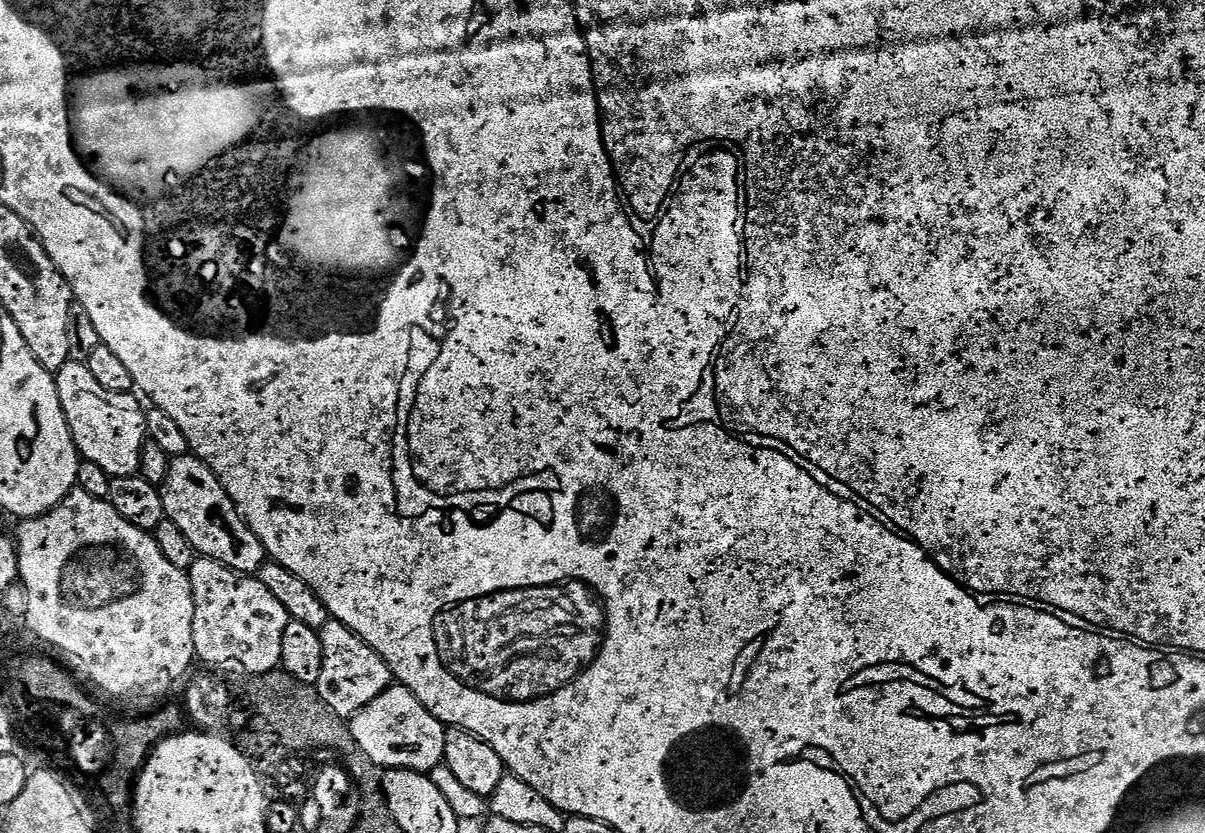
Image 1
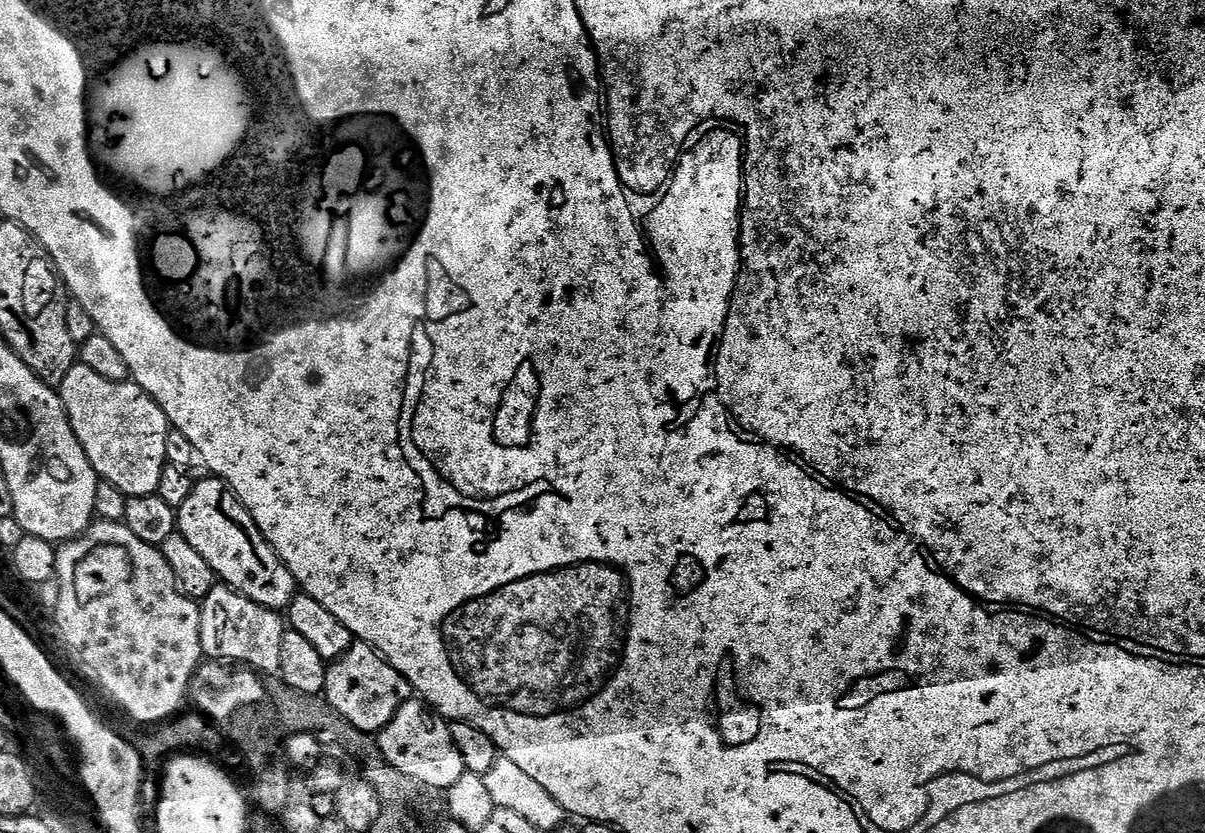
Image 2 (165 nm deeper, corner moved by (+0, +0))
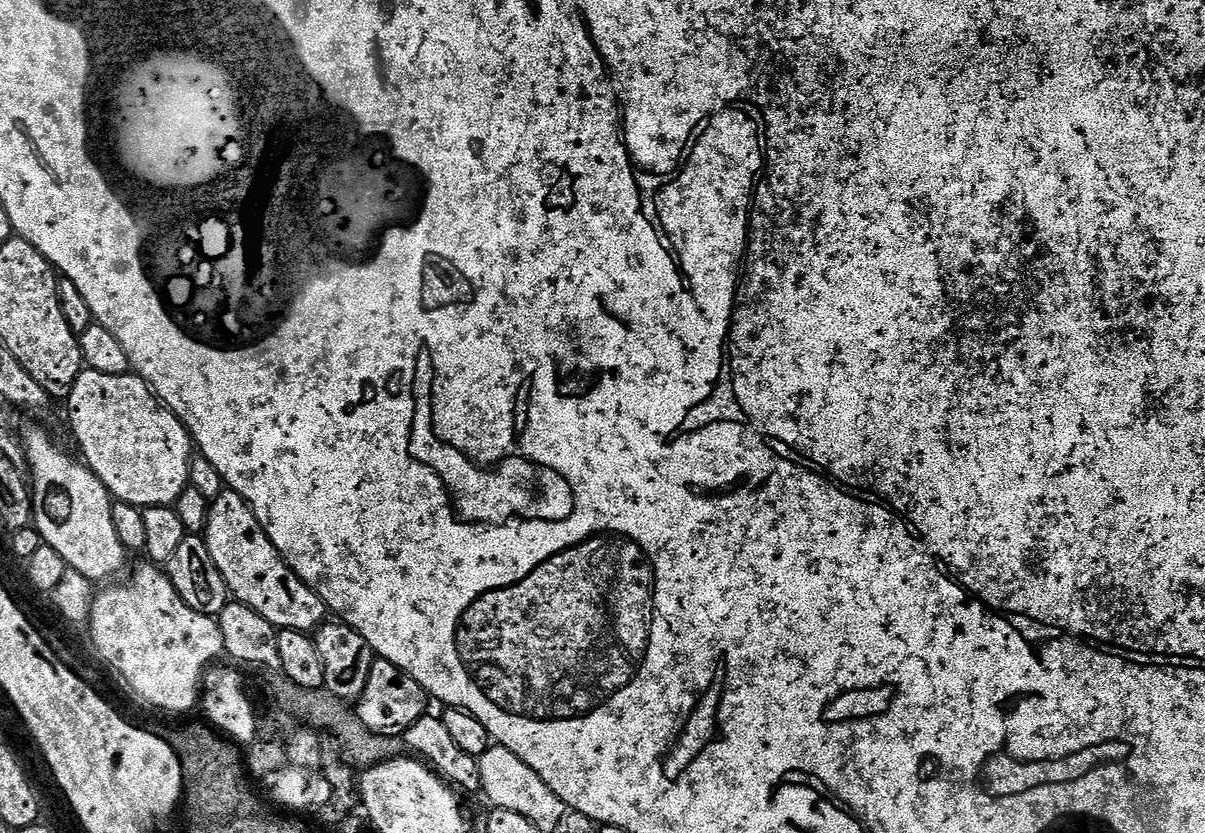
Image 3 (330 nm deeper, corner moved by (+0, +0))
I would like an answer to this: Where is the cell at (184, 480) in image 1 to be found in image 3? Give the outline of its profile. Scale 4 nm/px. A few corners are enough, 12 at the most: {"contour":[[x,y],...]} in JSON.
{"contour":[[237,492],[202,533],[239,603],[309,634],[322,598],[292,573]]}

